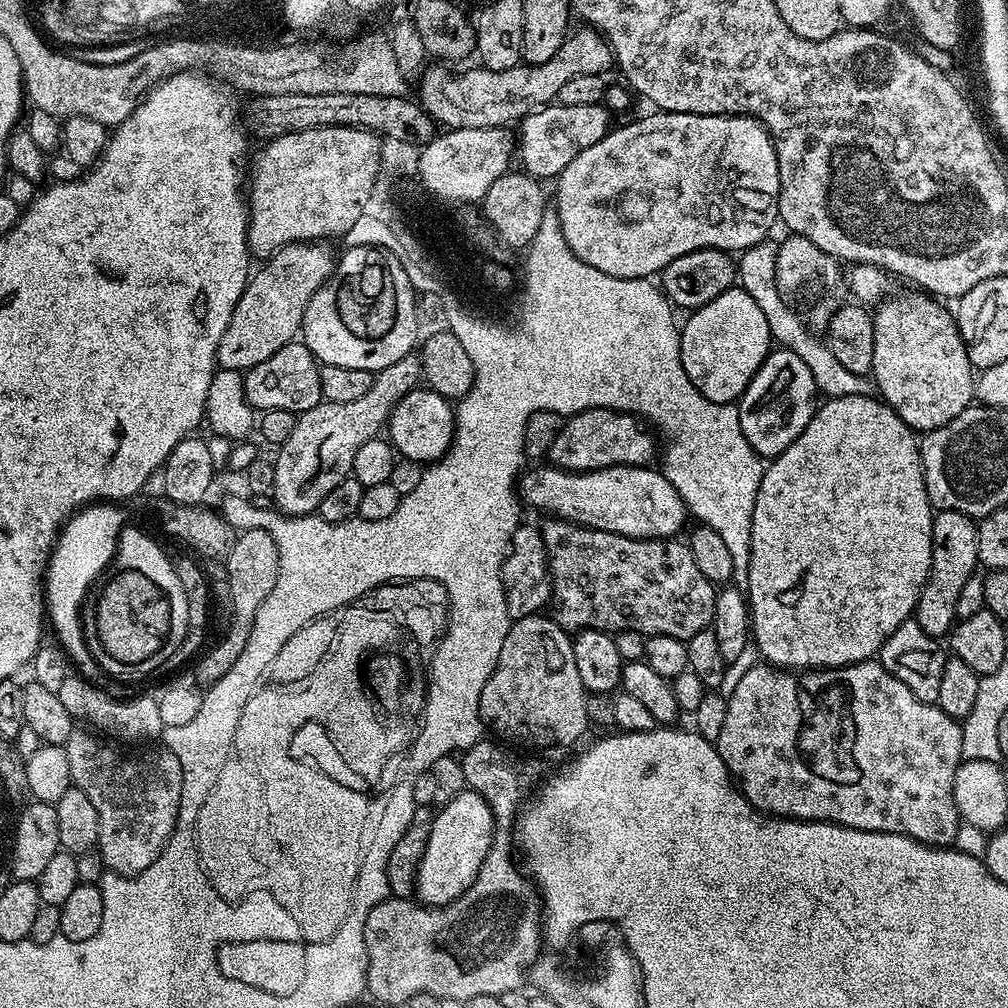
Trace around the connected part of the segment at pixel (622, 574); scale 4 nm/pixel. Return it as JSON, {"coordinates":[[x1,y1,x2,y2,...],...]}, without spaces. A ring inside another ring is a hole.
{"coordinates":[[559,518,545,519,545,524,542,524,542,531,544,533,544,545,548,551,548,574,552,578,552,599,550,601,550,616,555,620,565,632,569,634,575,634,580,632,583,628,589,628,590,630,602,630,603,632,617,633,617,632,641,632,644,637,650,636,669,636,670,638,678,638,687,642,694,634,698,634,703,628,709,627,712,623,712,615,714,614,714,606,716,605,716,593,717,589,708,581,702,574,702,570,698,570,698,562,694,562,694,554,687,543,681,542,676,538,661,538,658,540,633,540,630,536,623,536,622,534,614,534,613,532,607,532,606,530,598,530,597,528,583,528,580,524,573,524,570,520,561,520]]}

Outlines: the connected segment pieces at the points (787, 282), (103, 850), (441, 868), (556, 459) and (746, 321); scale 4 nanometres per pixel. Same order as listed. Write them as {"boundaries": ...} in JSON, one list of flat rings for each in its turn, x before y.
{"boundaries":[[[795,234,785,237,785,240,779,241,776,258,778,294,790,305,802,310,807,323,813,329,827,329,833,314,842,304,840,295,845,295,846,292,841,265,830,254,818,250,818,246,810,242,810,238,802,238]],[[74,730,70,734,70,738,65,744,63,744,64,749,66,750,66,758,70,758,70,774,72,775,72,783,75,787,80,788,86,794,86,798,90,798,90,802,94,802,94,810,98,810,98,838,96,839,96,843,98,845,98,851,102,860,104,861,104,867,109,872,117,872,119,876,136,876,142,870,146,870,146,866,150,866,150,862,154,862,154,858,158,858,158,854,162,854,162,850,166,846,166,842,170,838,170,834,174,830,174,826,176,825,176,819,178,818,178,814,180,813,180,799,182,798,182,766,178,766,178,758,174,758,174,754,168,751,167,748,163,746,157,746,157,748,146,748,150,746,144,746,141,752,123,752,120,748,115,748,112,744,107,744,107,739,101,738,95,731,86,730,88,732,80,732,80,730]],[[471,790,460,792,454,799,442,804,432,818,430,838,422,854,422,862,416,875,415,899,425,906,440,908,443,904,454,902,478,878,482,862,492,849,494,821,492,808,482,797]],[[588,408,565,419,564,428,558,438,554,438,554,446,550,446,547,459,551,467,561,468,563,472,593,472,623,464,628,468,648,466,653,463,652,455,655,452,657,455,657,437,632,413,615,412,609,408]],[[739,286,727,288,689,316,692,317,685,324,683,321,680,328,680,357,686,378,690,378,710,402,739,401,774,348,766,317,750,294]]]}

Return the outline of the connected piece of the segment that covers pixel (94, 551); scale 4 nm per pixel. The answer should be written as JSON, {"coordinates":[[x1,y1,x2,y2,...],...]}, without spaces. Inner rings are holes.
{"coordinates":[[94,502,69,517,57,537,45,572,45,613,50,628,56,634,57,645,69,657,77,675,104,691,109,691,114,682,93,658,92,651,85,642,82,602,90,584,111,565,121,530,127,527,126,514,120,508,123,507,110,502]]}

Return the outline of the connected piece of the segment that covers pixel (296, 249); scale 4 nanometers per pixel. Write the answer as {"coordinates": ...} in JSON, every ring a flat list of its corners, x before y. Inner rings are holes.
{"coordinates":[[305,242,302,244,288,244,267,257,272,268,264,268,255,273,244,288,244,300,260,300,260,308,252,308,248,316,256,320,256,325,233,322,226,330,216,351,216,359,220,368,229,368,238,373,253,368,258,362,266,362,270,354,282,350,282,346,293,343,301,335,304,327,304,315,310,298,323,284,328,283,336,270,337,257,333,254,331,243],[296,279,296,284,291,280]]}

